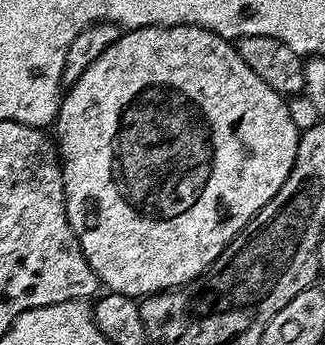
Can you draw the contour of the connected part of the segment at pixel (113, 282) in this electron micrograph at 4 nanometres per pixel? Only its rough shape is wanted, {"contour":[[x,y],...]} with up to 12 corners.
{"contour":[[126,30],[64,92],[109,291],[199,277],[299,126],[230,40]]}

